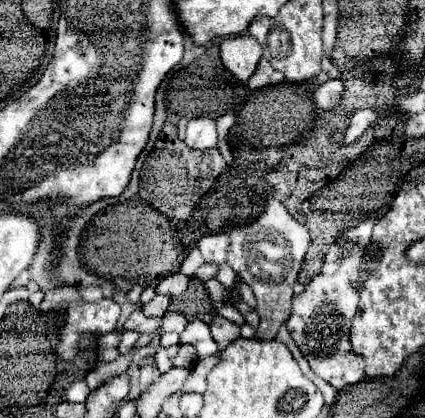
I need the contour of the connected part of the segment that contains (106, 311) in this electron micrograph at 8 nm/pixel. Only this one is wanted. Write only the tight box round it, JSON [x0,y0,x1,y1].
[57,298,121,360]

